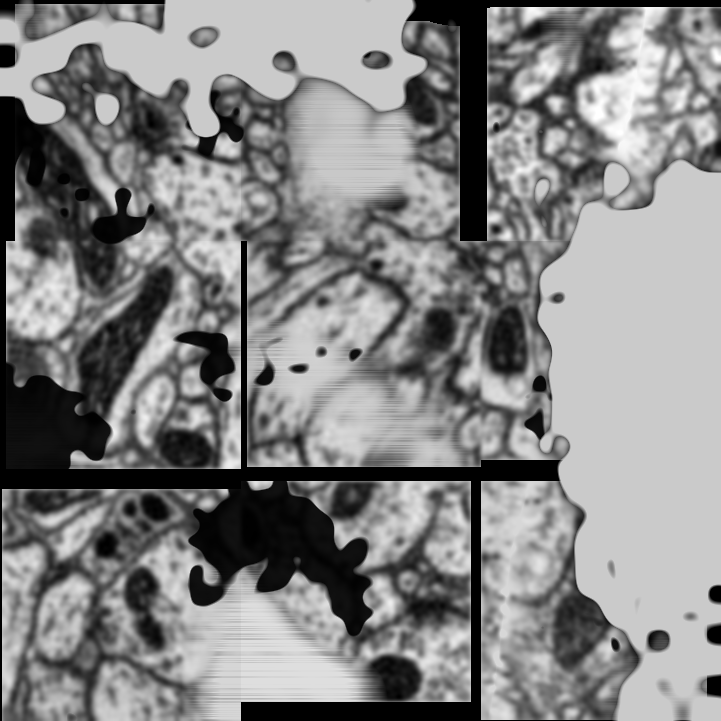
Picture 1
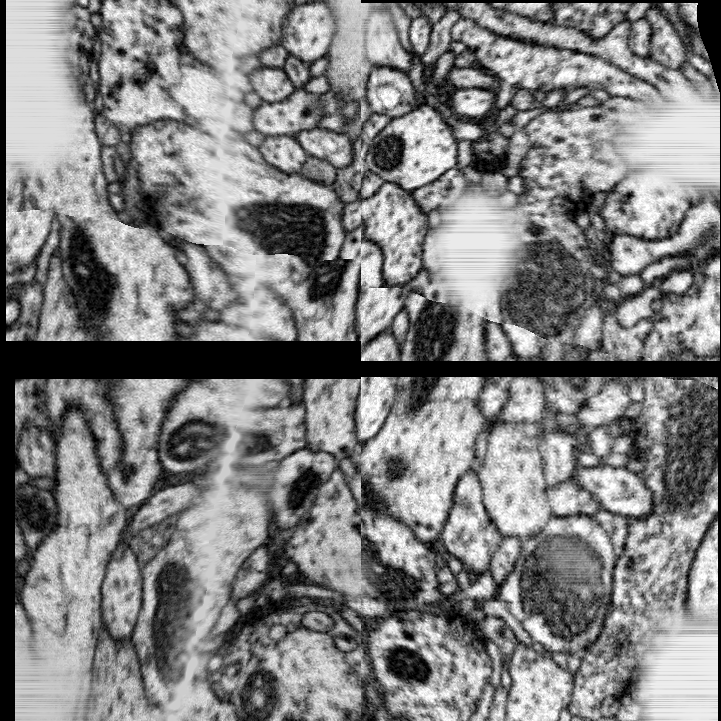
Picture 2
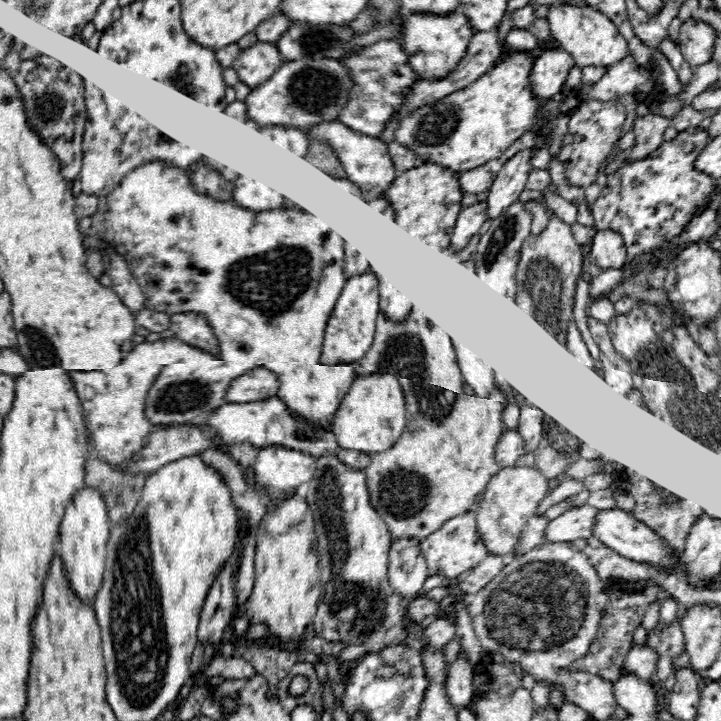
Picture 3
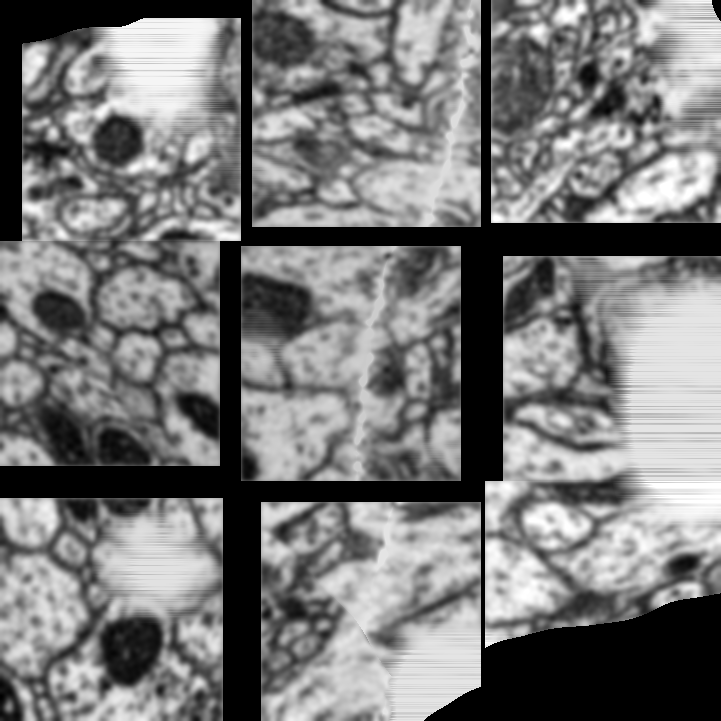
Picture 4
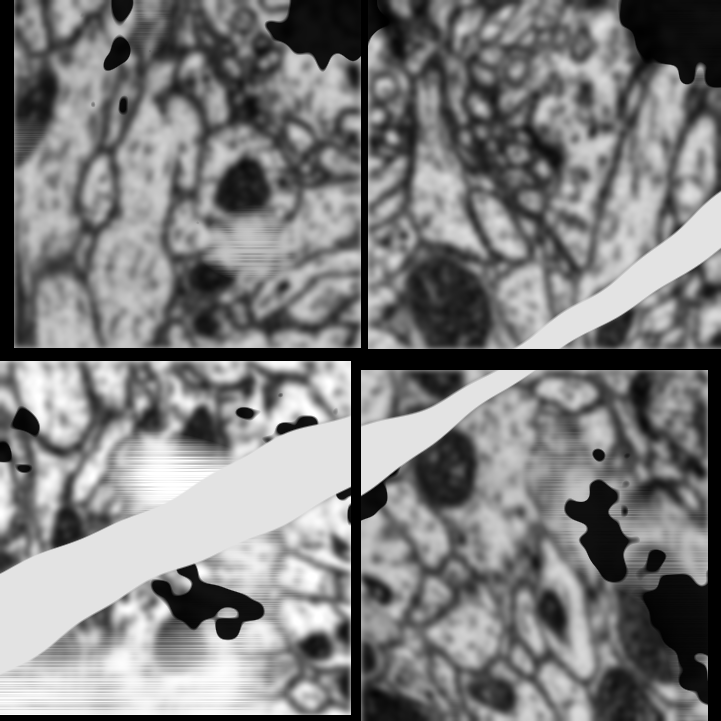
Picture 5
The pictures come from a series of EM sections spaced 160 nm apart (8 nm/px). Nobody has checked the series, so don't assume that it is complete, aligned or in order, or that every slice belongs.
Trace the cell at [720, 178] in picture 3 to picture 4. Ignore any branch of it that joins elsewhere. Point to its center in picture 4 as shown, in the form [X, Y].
[88, 72]

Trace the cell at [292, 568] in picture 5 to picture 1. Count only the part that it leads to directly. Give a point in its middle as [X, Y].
[253, 204]

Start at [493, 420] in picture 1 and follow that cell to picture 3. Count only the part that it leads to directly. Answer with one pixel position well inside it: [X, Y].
[531, 425]

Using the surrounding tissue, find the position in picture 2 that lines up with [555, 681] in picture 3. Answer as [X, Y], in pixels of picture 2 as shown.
[583, 677]

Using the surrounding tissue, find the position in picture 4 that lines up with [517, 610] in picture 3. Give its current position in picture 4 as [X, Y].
[519, 99]

